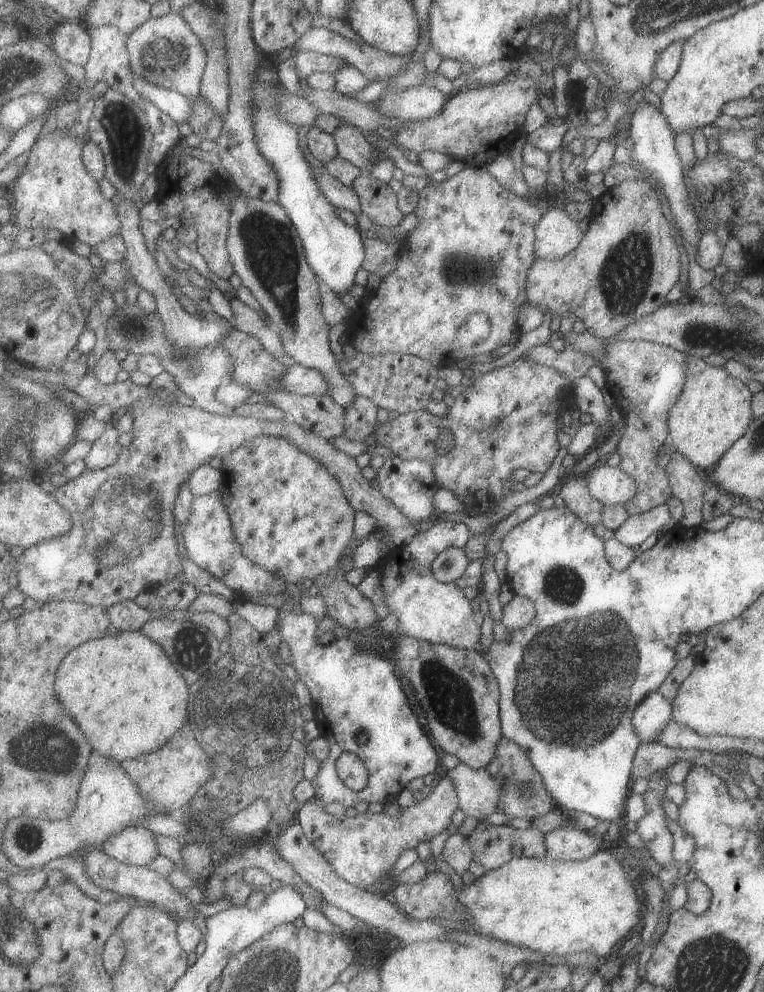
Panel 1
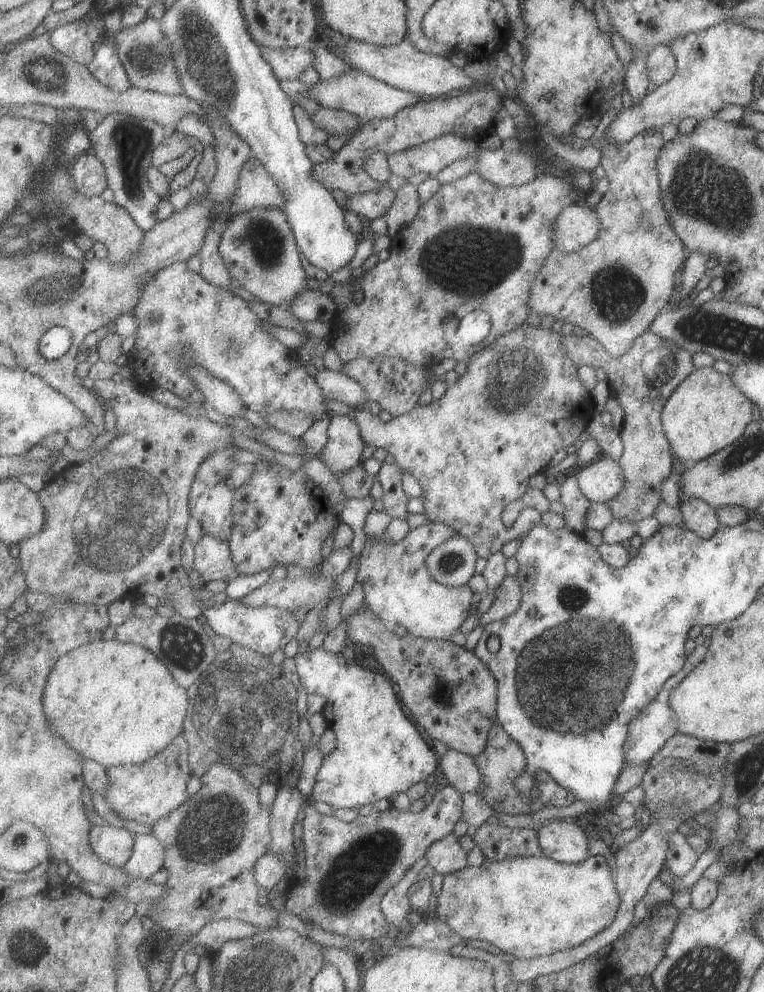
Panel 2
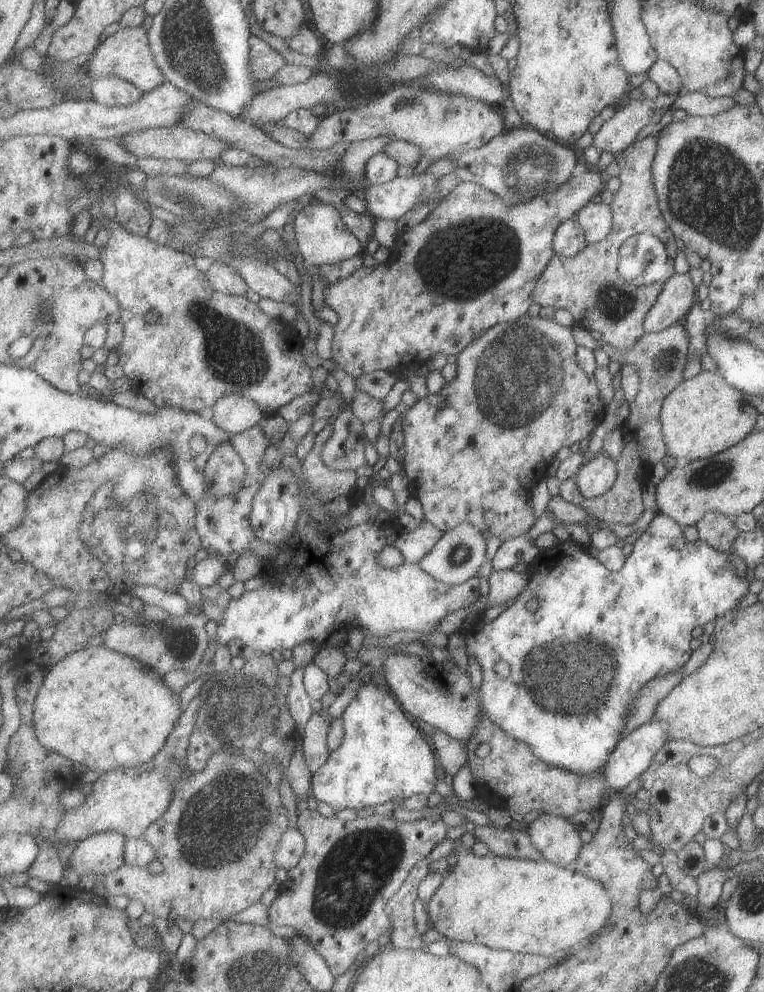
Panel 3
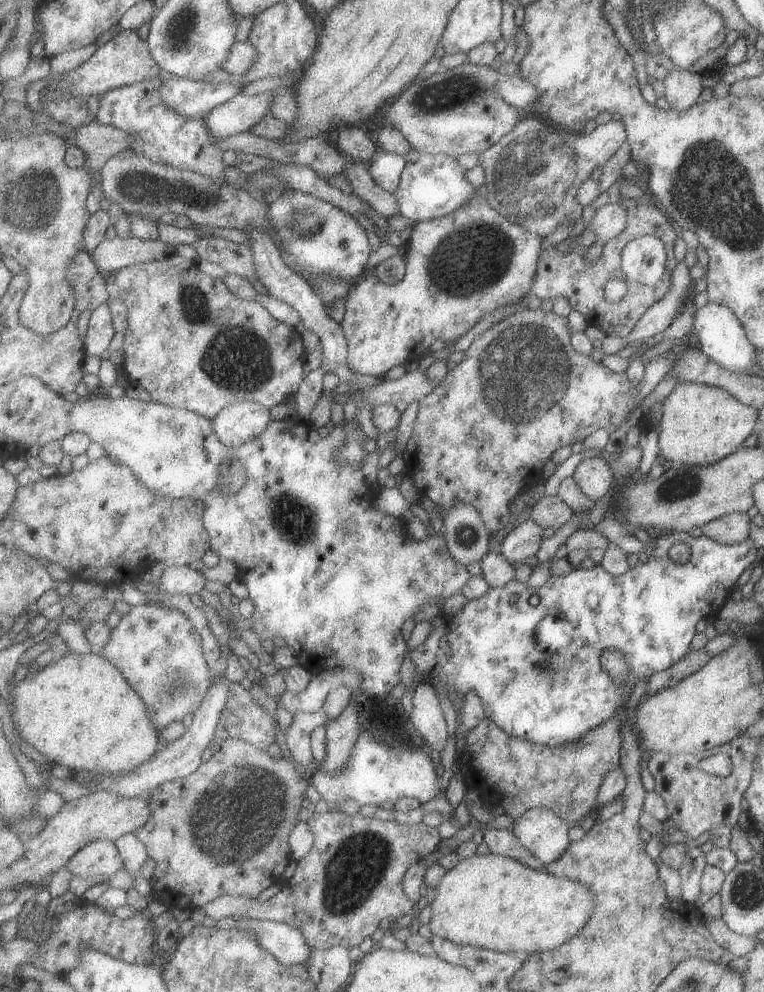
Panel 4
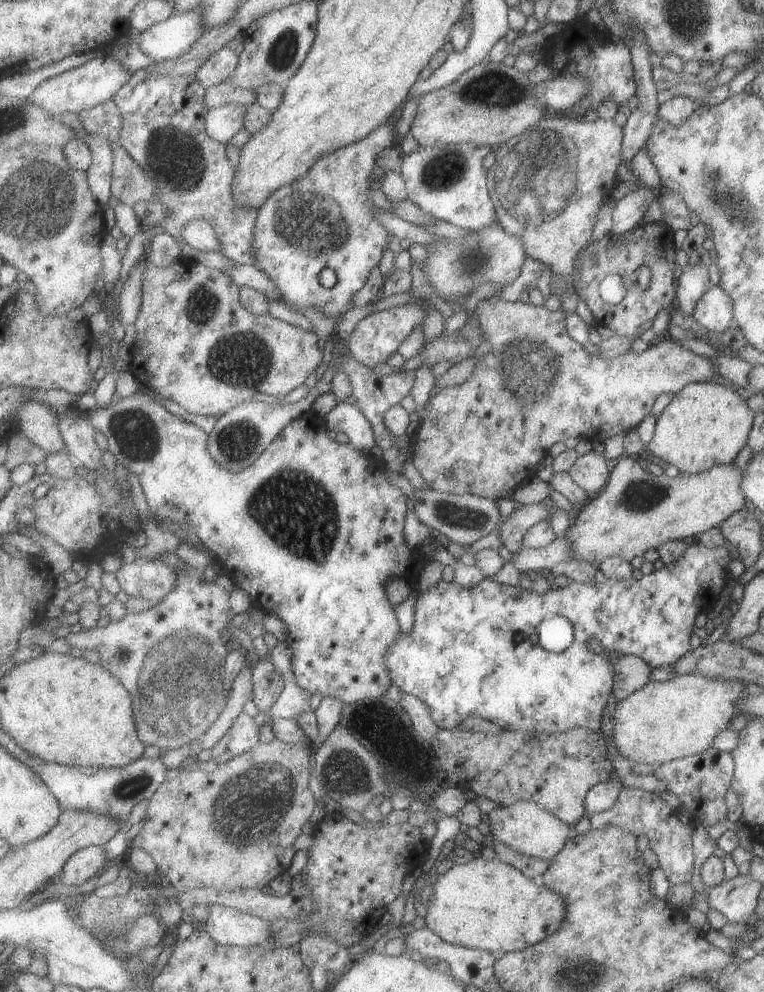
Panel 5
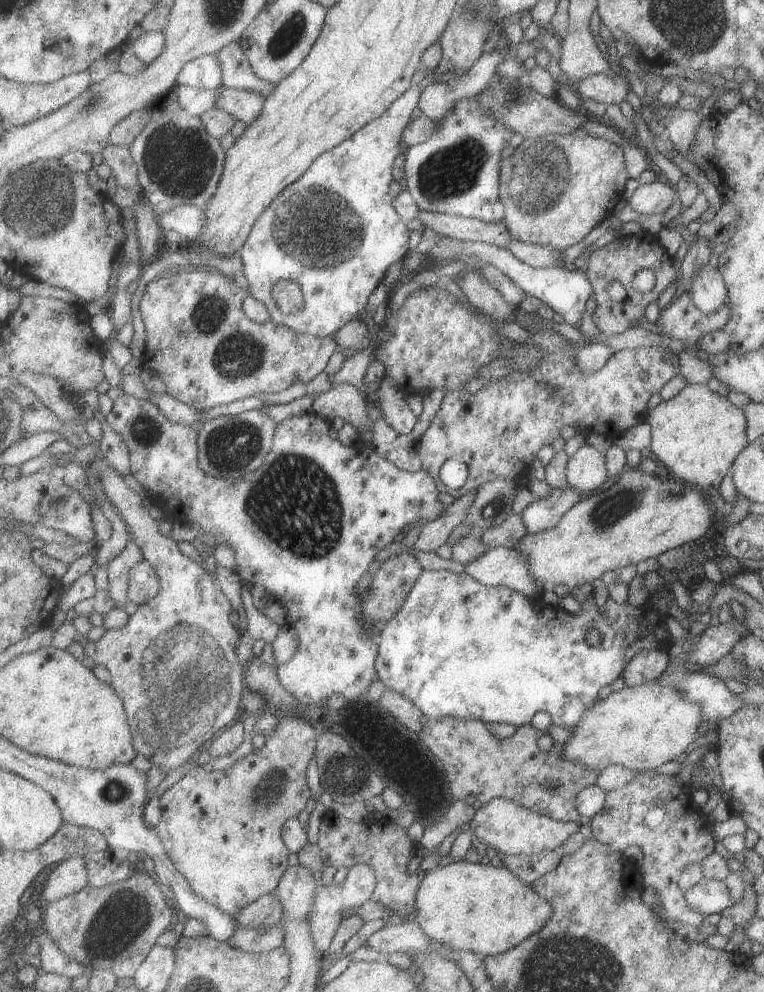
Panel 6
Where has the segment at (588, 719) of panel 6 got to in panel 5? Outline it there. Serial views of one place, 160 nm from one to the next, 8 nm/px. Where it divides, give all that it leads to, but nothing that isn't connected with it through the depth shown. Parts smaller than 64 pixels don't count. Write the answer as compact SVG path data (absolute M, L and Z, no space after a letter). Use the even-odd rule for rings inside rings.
M675 675L665 681L650 681L616 702L611 720L613 746L631 765L653 764L656 767L673 759L703 752L711 746L713 738L728 726L729 720L739 714L735 703L743 696L744 685L742 681L703 675Z

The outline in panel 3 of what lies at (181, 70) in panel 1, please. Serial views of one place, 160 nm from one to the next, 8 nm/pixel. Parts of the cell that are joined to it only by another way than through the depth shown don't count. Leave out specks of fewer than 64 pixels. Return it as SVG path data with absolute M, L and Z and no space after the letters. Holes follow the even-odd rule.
M120 27L113 35L107 37L97 48L97 53L86 63L91 79L102 79L115 75L136 84L143 92L152 91L164 83L165 73L156 63L150 36L147 30L140 27Z

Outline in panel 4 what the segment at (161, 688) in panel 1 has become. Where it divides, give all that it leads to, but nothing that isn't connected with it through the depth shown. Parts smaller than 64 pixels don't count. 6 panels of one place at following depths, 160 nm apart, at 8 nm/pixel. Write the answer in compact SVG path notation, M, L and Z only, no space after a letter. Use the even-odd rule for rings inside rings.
M98 651L70 653L41 668L32 677L12 688L11 718L21 739L54 762L59 771L92 771L93 773L128 773L146 763L160 750L160 731L148 716L142 696L133 688L117 665Z

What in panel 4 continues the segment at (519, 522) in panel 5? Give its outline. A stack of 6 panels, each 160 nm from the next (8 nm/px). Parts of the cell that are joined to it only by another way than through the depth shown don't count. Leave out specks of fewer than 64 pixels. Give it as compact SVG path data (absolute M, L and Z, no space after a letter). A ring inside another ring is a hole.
M544 494L532 504L528 518L542 529L556 529L564 525L572 514L571 508L562 502L558 494Z

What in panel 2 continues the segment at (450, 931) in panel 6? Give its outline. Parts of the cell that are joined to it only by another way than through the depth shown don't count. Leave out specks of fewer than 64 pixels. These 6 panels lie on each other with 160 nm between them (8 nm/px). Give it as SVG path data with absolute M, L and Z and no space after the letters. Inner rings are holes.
M596 855L575 864L558 863L541 856L485 860L478 867L468 866L444 875L436 902L435 917L446 922L464 939L485 940L499 948L502 955L530 959L576 947L607 928L614 919L620 898L614 889L611 864L604 856Z

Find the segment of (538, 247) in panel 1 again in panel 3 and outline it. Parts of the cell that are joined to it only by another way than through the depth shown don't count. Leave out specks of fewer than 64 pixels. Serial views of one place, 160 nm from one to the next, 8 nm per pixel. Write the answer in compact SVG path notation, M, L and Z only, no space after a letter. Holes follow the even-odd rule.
M585 203L577 212L577 224L583 229L587 243L603 240L612 225L610 206L604 203Z

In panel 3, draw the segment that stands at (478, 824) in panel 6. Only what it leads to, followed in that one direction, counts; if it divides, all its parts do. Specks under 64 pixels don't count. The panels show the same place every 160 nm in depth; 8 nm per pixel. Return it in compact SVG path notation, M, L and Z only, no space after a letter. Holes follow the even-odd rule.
M541 813L524 827L535 847L541 852L542 858L554 865L568 868L577 858L577 855L580 854L580 848L583 846L583 843L578 836L579 825L576 821L569 821L549 813Z

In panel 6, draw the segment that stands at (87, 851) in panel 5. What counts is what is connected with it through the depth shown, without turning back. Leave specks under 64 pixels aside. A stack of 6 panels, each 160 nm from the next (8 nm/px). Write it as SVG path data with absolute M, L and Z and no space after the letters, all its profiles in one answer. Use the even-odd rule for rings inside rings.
M81 855L59 863L45 881L40 900L52 903L83 890L90 884L89 873Z

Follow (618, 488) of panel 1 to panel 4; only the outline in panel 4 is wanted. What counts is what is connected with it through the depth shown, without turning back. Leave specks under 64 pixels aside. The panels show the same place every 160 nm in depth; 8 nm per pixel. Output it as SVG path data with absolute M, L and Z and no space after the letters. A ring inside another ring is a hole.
M607 456L584 458L577 463L571 477L581 492L594 501L607 493L613 484L613 473L608 466Z

